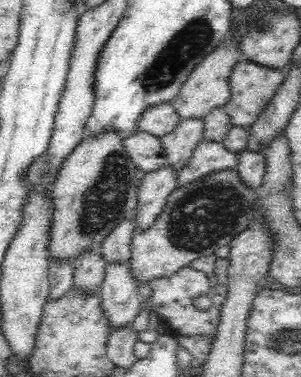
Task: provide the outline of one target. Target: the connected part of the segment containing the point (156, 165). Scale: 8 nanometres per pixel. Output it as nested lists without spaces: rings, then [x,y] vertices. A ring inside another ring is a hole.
[[[140,131],[123,139],[122,144],[138,170],[149,173],[167,166],[167,154],[160,139],[149,133]]]

